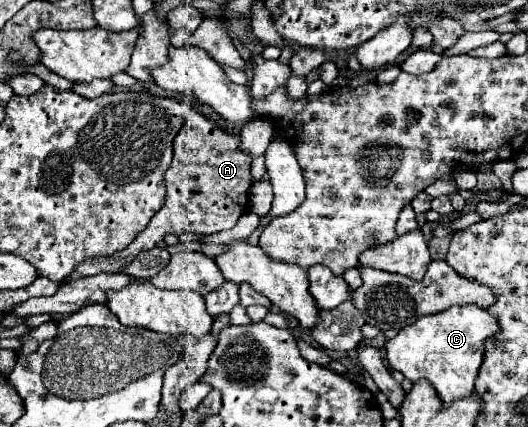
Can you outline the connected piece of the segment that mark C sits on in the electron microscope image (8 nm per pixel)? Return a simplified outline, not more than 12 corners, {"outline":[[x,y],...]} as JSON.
{"outline":[[475,304],[417,318],[389,366],[443,406],[473,396],[497,320]]}

